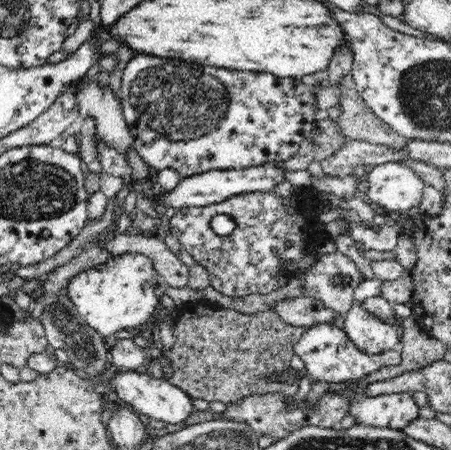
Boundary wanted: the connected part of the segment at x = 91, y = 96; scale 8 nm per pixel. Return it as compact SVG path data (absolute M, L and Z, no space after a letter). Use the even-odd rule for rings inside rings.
M97 81L87 83L79 91L79 110L81 112L78 119L65 129L65 134L79 135L85 119L93 118L97 122L97 133L104 143L115 147L123 154L134 145L119 98L113 96L110 88L102 89Z

